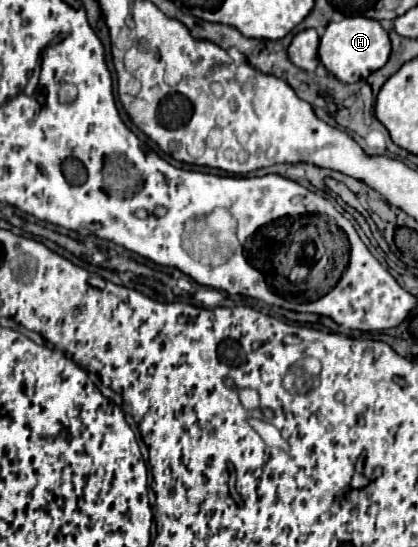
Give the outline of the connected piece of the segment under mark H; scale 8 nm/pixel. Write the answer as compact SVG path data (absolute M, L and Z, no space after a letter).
M345 17L339 23L329 23L319 43L321 63L343 83L357 83L361 79L367 79L373 71L381 69L387 63L389 53L389 33L381 27L379 21L369 17Z

